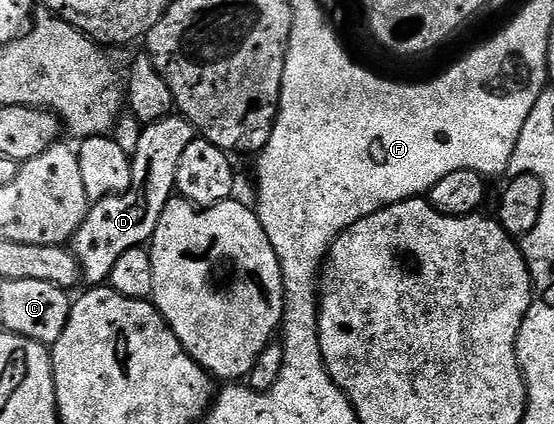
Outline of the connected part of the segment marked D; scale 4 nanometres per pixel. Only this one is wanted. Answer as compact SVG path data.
M162 117L151 125L142 126L135 149L131 153L131 188L116 197L106 197L88 208L87 217L73 238L73 252L79 260L81 277L91 287L99 287L110 278L117 259L125 251L146 246L157 231L157 219L175 193L177 163L185 147L197 140L195 128L185 118Z

